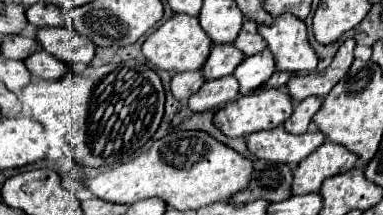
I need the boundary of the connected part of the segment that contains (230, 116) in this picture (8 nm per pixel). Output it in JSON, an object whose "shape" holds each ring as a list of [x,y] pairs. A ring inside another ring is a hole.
{"shape":[[[265,89],[251,95],[241,95],[233,103],[227,103],[223,109],[219,109],[213,117],[213,123],[227,135],[227,137],[247,137],[249,133],[263,131],[263,129],[275,129],[283,125],[293,113],[293,101],[283,89]]]}

